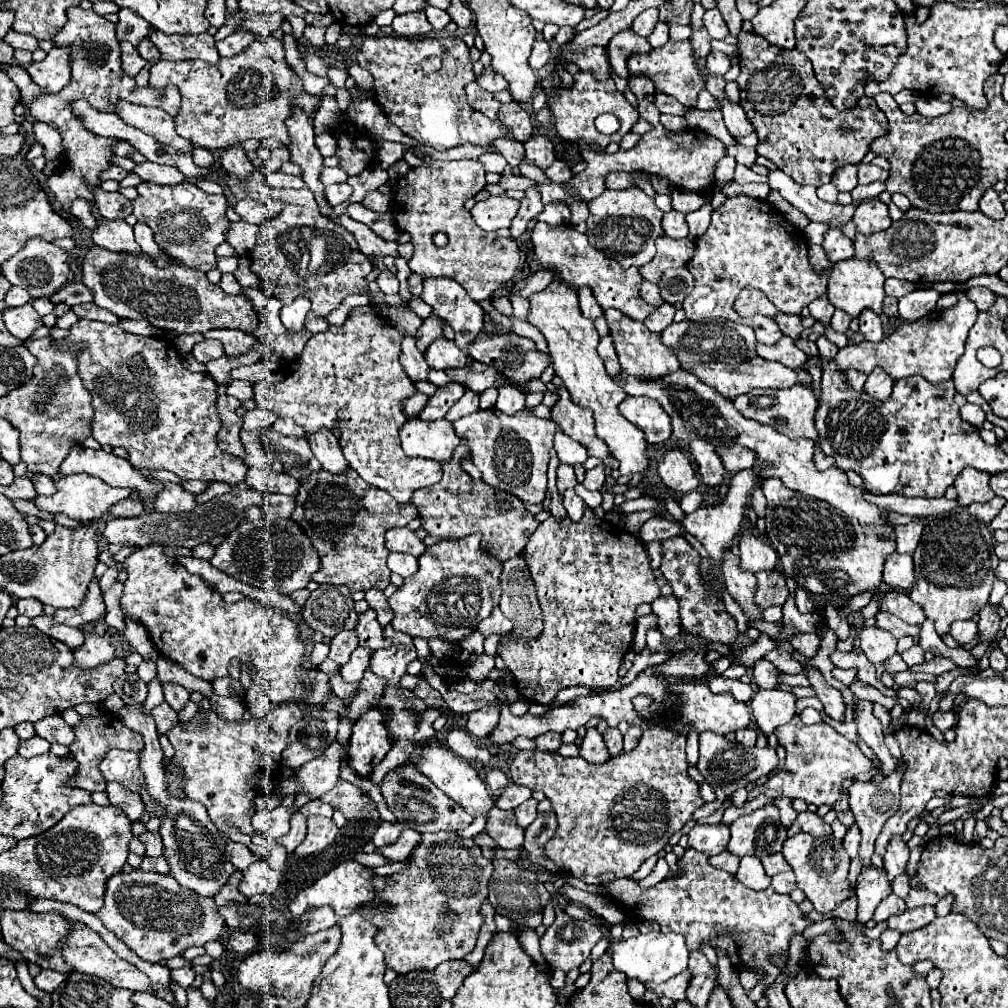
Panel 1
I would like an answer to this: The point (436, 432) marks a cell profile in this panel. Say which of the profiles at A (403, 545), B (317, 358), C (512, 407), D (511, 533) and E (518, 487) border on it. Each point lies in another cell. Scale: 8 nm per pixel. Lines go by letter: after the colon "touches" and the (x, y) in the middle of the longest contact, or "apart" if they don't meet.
A: apart
B: touches (410, 455)
C: apart
D: touches (452, 454)
E: touches (455, 432)

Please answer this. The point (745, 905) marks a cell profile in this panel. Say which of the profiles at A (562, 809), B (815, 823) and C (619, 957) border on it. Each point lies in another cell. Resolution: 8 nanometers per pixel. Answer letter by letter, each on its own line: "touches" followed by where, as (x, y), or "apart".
A: touches (616, 879)
B: apart
C: touches (680, 934)

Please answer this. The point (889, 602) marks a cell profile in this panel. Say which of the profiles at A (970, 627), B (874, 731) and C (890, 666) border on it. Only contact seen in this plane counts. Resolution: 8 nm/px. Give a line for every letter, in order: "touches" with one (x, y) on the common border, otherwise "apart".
A: apart
B: apart
C: apart

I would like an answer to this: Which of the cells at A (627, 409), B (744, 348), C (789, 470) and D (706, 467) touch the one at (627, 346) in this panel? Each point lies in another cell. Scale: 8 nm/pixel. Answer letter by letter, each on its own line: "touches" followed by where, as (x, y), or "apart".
A: apart
B: touches (671, 349)
C: touches (650, 379)
D: apart

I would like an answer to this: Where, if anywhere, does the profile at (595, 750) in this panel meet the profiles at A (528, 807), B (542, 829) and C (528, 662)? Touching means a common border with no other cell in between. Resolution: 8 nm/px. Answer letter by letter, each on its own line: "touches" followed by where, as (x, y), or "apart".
A: apart
B: apart
C: apart

